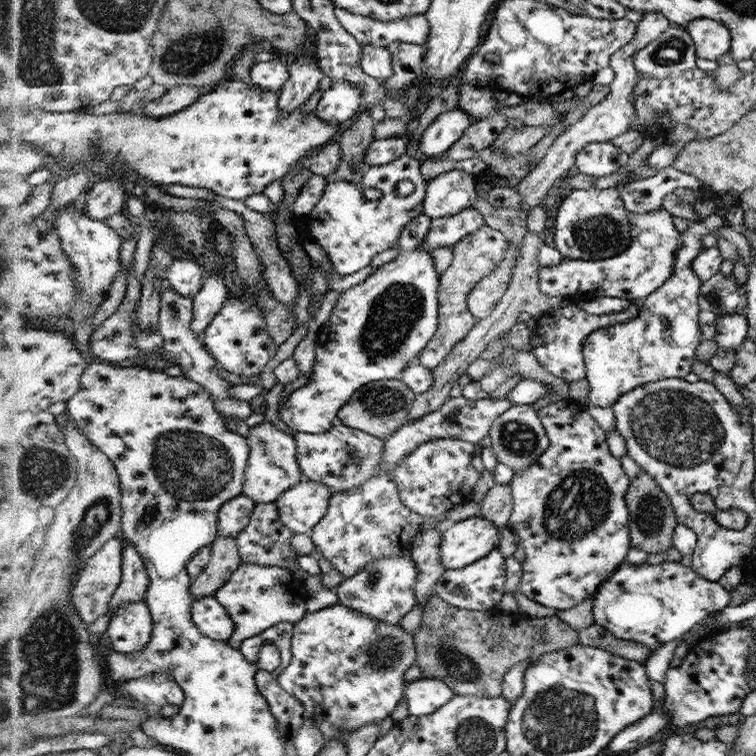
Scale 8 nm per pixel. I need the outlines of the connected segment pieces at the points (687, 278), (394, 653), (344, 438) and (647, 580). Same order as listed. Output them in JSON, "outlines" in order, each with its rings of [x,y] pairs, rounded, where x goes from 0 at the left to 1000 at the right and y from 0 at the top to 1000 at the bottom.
{"outlines":[[[[944,282],[927,294],[915,294],[907,307],[902,307],[903,321],[896,333],[894,351],[892,352],[890,366],[876,377],[868,386],[858,389],[847,402],[844,415],[832,425],[807,430],[786,439],[782,439],[772,447],[770,454],[771,478],[776,489],[775,501],[782,511],[780,521],[775,536],[794,537],[794,540],[804,540],[812,536],[820,526],[821,521],[832,520],[835,516],[843,515],[845,511],[854,509],[858,505],[874,504],[881,500],[903,500],[915,492],[915,481],[918,481],[918,466],[921,458],[929,452],[929,442],[923,434],[923,386],[927,386],[926,378],[931,373],[926,373],[927,365],[918,360],[917,344],[926,336],[931,328],[926,321],[926,315],[933,310],[955,300],[959,290]]],[[[448,798],[405,812],[398,821],[388,825],[385,865],[384,877],[368,894],[372,909],[397,925],[402,950],[410,951],[418,960],[422,960],[423,952],[450,958],[462,971],[491,955],[507,954],[519,944],[536,917],[534,892],[553,870],[545,837],[536,836],[529,827],[492,819]]],[[[452,560],[439,563],[426,574],[389,571],[389,579],[393,581],[393,604],[402,631],[414,634],[415,638],[430,639],[442,655],[479,643],[500,626],[500,619],[507,611],[507,581],[471,565],[455,563]]],[[[880,741],[877,745],[865,747],[856,743],[840,747],[828,742],[821,743],[821,747],[816,749],[816,757],[794,772],[786,786],[783,815],[786,827],[806,835],[817,845],[852,853],[857,856],[860,865],[865,865],[865,861],[870,861],[876,853],[910,840],[919,825],[942,811],[955,808],[963,800],[967,800],[967,786],[950,769],[934,766],[917,750],[906,749],[899,742]]]]}

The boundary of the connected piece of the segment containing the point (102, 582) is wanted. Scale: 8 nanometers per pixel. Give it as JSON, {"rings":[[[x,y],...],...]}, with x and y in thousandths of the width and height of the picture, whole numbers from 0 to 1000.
{"rings":[[[149,712],[144,714],[138,725],[134,725],[118,743],[112,753],[102,762],[102,771],[97,778],[97,796],[101,796],[103,808],[108,812],[108,819],[122,827],[135,815],[146,811],[151,787],[156,783],[164,763],[163,747],[165,743],[165,725],[161,714]]]}

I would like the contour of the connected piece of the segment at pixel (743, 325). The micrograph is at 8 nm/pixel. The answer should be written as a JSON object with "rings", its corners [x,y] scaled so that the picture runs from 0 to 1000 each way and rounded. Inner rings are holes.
{"rings":[[[979,414],[948,417],[947,438],[943,450],[952,460],[975,460],[987,447],[987,437],[991,437],[991,425]]]}

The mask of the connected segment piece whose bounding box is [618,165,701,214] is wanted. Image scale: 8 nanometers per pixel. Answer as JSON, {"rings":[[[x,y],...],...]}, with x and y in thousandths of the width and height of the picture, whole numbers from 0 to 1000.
{"rings":[[[888,218],[876,222],[862,235],[844,237],[817,250],[833,282],[857,283],[873,278],[876,265],[898,246],[915,246],[922,251],[927,242],[918,233],[898,228]]]}

